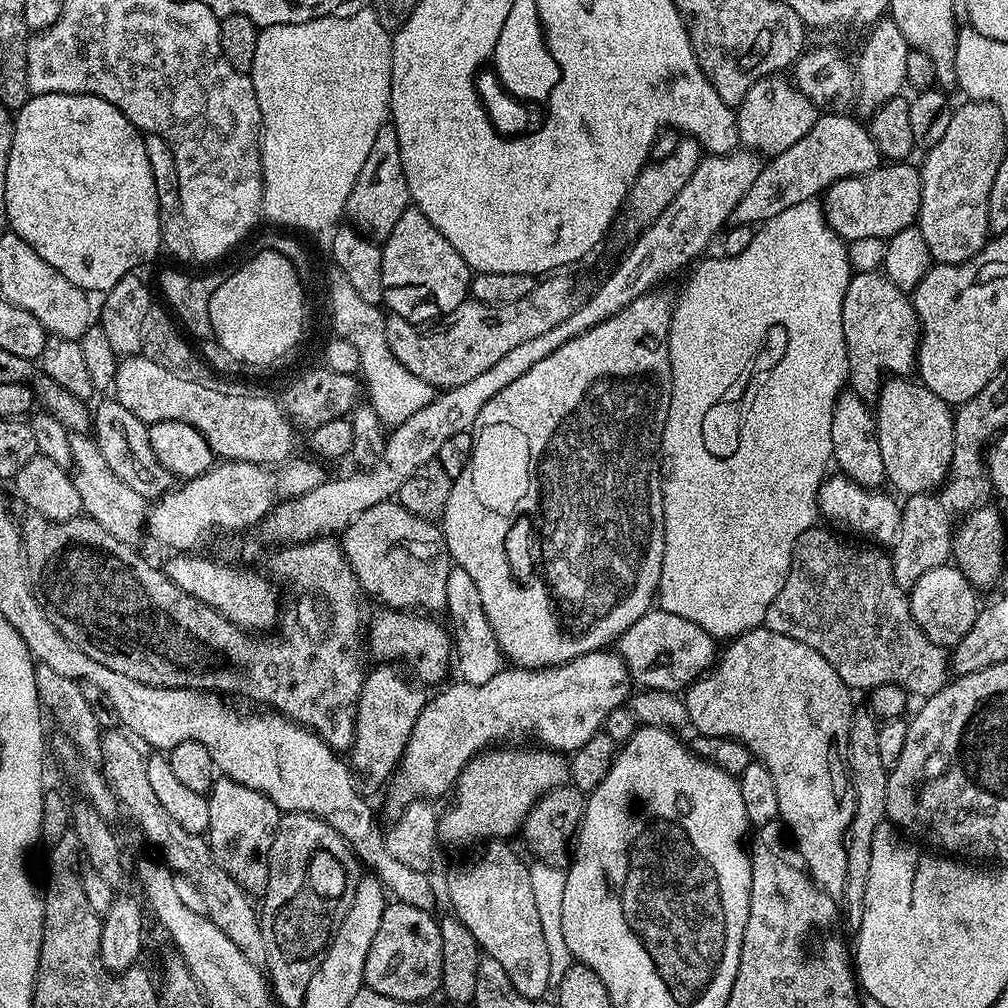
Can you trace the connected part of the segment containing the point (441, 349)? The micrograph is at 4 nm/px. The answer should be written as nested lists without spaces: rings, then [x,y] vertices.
[[[552,274],[541,279],[534,286],[534,290],[530,290],[526,298],[518,298],[518,302],[493,306],[469,298],[452,312],[443,313],[437,324],[411,324],[413,321],[409,317],[389,315],[384,321],[384,337],[390,354],[394,354],[394,358],[398,358],[398,362],[402,362],[406,370],[410,370],[410,374],[430,382],[432,388],[447,390],[462,386],[464,382],[470,382],[473,378],[478,378],[478,374],[490,370],[490,366],[510,354],[514,346],[530,342],[530,338],[538,338],[538,334],[546,334],[546,330],[553,329],[560,322],[566,322],[566,318],[574,314],[582,303],[582,295],[580,296],[579,286],[572,284],[571,278],[564,275],[568,274]]]

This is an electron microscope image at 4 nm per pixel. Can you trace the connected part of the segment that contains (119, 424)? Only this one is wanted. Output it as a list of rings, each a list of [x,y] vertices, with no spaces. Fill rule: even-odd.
[[[108,398],[94,408],[90,416],[90,432],[98,450],[102,450],[102,458],[106,458],[106,466],[110,466],[110,470],[114,470],[114,474],[118,474],[118,478],[122,478],[122,482],[126,482],[126,486],[130,486],[130,490],[138,490],[138,494],[142,494],[145,501],[155,502],[165,492],[172,491],[174,487],[173,474],[170,470],[166,470],[166,466],[162,466],[162,462],[158,462],[158,458],[150,446],[148,425],[142,423],[138,418],[134,418],[134,414],[130,414],[130,410],[126,410],[126,406],[119,404],[115,398]]]

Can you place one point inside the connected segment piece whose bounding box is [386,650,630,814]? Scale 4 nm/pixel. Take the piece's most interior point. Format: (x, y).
(564, 706)

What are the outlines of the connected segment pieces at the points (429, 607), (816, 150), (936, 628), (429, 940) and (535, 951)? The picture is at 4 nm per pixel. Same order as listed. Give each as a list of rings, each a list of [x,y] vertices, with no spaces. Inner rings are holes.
[[[395,499],[383,500],[378,502],[378,506],[370,506],[370,510],[355,517],[344,529],[339,542],[344,557],[360,580],[361,589],[369,597],[377,596],[384,603],[381,605],[392,610],[415,610],[420,614],[440,614],[445,611],[446,580],[454,561],[448,552],[443,531],[433,521],[410,514],[410,510],[406,510]]]
[[[821,114],[810,129],[810,134],[806,134],[806,138],[794,142],[790,150],[782,150],[782,154],[771,157],[761,167],[758,178],[754,186],[750,186],[746,198],[738,202],[738,206],[732,212],[731,223],[759,226],[765,220],[782,214],[782,210],[798,206],[798,202],[819,197],[827,192],[834,182],[851,176],[861,176],[879,168],[882,157],[867,127],[844,115],[848,114]]]
[[[951,563],[939,564],[934,570],[926,570],[910,590],[910,607],[916,625],[941,646],[956,645],[973,626],[978,611],[977,589]]]
[[[399,902],[387,905],[382,914],[382,923],[378,925],[378,934],[370,945],[370,954],[366,954],[364,982],[378,994],[386,998],[398,998],[402,1002],[427,1002],[432,995],[440,992],[442,978],[442,934],[439,919],[429,909],[419,909]]]
[[[489,840],[479,849],[480,857],[473,864],[450,873],[448,900],[452,903],[451,911],[480,943],[483,955],[494,958],[506,970],[507,977],[519,994],[539,1000],[547,997],[550,992],[550,950],[546,950],[546,934],[542,934],[542,922],[538,919],[538,905],[534,903],[528,864],[508,844],[511,843]]]

